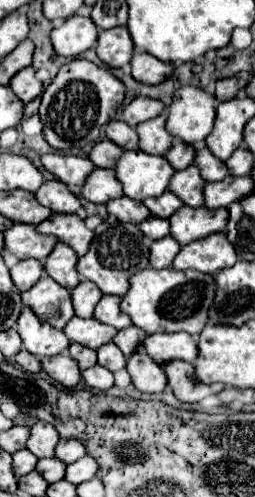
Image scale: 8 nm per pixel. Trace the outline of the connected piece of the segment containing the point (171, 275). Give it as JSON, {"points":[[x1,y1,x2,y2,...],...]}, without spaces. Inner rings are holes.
{"points":[[144,269,130,277,130,289,120,301,120,309,132,319,132,323,152,333,186,331,190,335,200,333,208,321,208,307,214,299,216,283,212,275,196,271,176,269]]}

